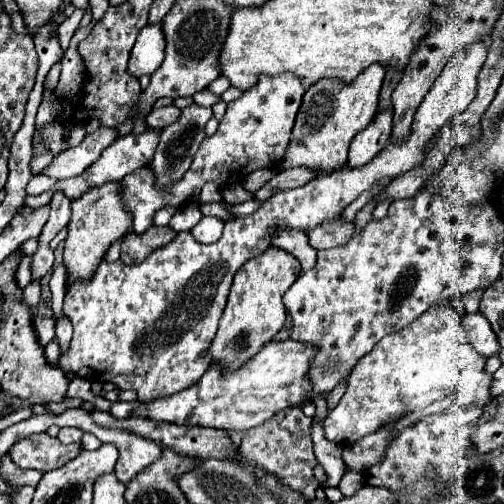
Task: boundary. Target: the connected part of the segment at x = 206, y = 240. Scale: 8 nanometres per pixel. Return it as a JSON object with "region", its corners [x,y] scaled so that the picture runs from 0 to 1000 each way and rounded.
{"region":[[[407,429],[395,437],[391,448],[383,448],[379,464],[391,480],[399,484],[423,484],[438,472],[438,460],[442,460],[442,437],[438,433],[427,433],[427,429]]]}

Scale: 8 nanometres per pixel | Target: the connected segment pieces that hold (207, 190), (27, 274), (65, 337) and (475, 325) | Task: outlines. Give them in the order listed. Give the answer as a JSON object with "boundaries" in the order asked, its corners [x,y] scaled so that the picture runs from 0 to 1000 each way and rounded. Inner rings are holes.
{"boundaries":[[[[411,363],[399,377],[397,401],[423,403],[440,399],[440,381],[437,369],[427,363]]],[[[48,508],[34,532],[30,550],[34,552],[36,567],[48,573],[62,560],[62,518],[63,508]]],[[[113,631],[113,679],[121,687],[121,698],[133,698],[145,665],[143,643],[137,643],[133,631]]],[[[942,619],[942,623],[923,623],[919,627],[919,651],[927,659],[927,671],[931,671],[931,683],[958,706],[974,706],[974,702],[986,702],[994,694],[986,671],[982,671],[982,659],[974,655],[966,631],[954,623],[954,619]]]]}

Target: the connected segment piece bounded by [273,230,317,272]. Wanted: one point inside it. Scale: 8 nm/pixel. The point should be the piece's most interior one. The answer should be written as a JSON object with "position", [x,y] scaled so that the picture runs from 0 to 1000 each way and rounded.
{"position":[585,480]}

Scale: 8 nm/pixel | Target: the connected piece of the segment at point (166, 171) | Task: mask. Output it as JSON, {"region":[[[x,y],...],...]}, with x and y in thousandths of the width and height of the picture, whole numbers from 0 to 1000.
{"region":[[[379,206],[359,218],[359,230],[343,246],[331,246],[315,262],[315,290],[308,298],[300,329],[304,337],[312,337],[312,353],[319,353],[319,361],[339,361],[343,353],[359,353],[359,345],[367,345],[367,337],[379,329],[383,306],[391,302],[399,278],[407,274],[407,246],[419,230],[423,230],[419,214]]]}

